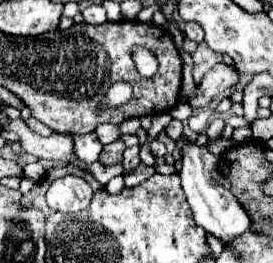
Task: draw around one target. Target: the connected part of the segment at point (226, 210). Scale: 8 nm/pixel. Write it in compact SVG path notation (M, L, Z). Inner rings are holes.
M172 119L170 125L166 127L166 133L170 139L176 141L176 145L182 147L182 169L180 169L180 179L182 179L182 189L188 197L190 209L194 213L194 221L204 227L208 233L220 237L224 243L230 243L236 235L244 233L250 228L250 217L240 203L236 203L236 197L220 187L212 179L212 171L218 165L218 157L212 155L206 147L196 147L194 143L182 143L182 123Z

